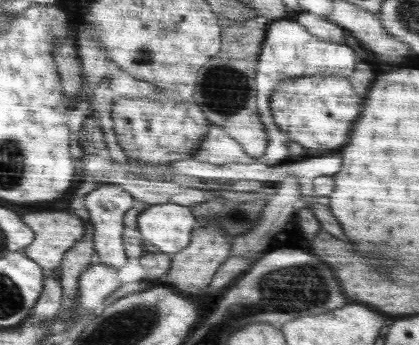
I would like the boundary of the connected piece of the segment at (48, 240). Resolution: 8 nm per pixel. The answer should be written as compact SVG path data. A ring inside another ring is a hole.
M64 206L57 209L39 209L39 212L31 212L21 216L28 228L36 234L32 245L23 250L24 254L39 263L45 271L51 272L58 268L64 261L68 251L77 246L77 242L84 238L85 216L79 212L69 212Z

